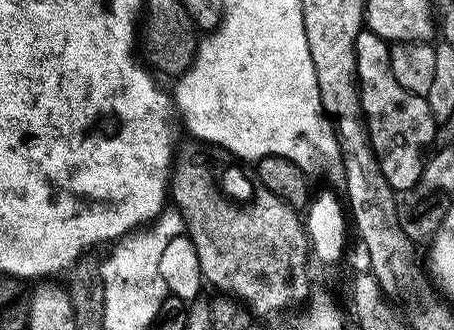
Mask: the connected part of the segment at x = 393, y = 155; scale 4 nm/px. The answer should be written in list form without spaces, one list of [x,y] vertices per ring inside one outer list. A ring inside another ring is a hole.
[[[366,29],[359,32],[355,42],[355,77],[359,80],[361,109],[367,121],[369,141],[381,165],[381,173],[385,173],[385,181],[389,181],[397,193],[403,193],[410,187],[418,188],[423,178],[423,150],[435,143],[437,126],[427,97],[409,93],[409,89],[401,89],[397,77],[393,77],[388,40]]]

